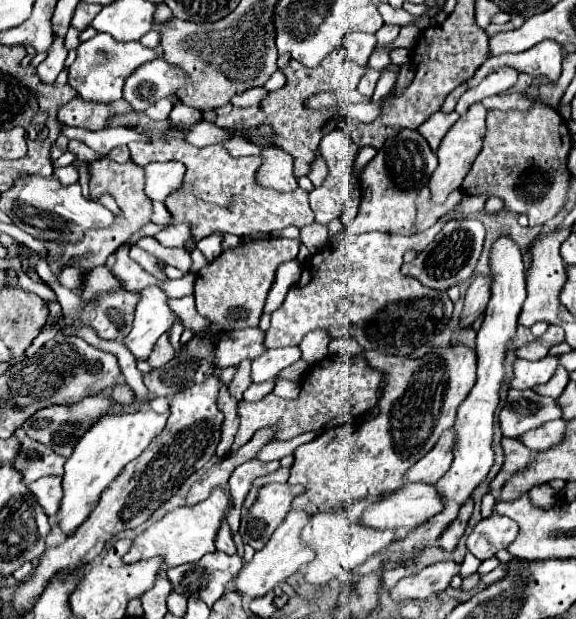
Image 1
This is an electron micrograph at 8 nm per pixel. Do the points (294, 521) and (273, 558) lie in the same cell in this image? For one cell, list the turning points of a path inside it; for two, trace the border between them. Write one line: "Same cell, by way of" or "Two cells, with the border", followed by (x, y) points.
Same cell, by way of (277, 555)

